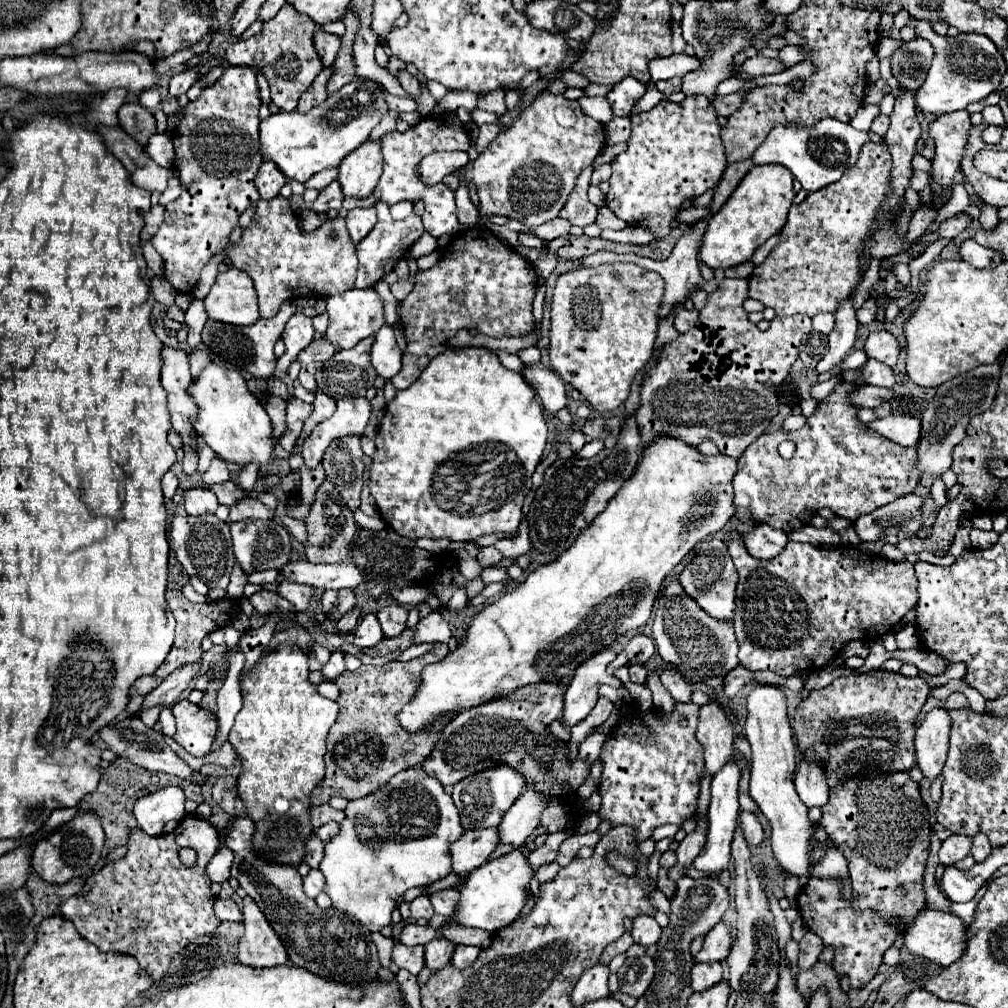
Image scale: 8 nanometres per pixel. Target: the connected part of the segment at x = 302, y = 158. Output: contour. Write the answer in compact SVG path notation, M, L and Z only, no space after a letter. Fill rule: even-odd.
M354 80L342 86L326 102L312 108L308 114L278 112L260 122L260 150L264 160L276 162L286 178L306 182L312 174L324 168L338 168L340 162L368 140L374 126L388 112L384 90L372 80Z

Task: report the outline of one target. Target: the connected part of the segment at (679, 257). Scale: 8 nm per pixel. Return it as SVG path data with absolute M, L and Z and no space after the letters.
M698 220L694 222L692 226L688 226L688 230L684 232L684 236L676 242L670 258L666 258L664 262L652 262L650 258L642 258L642 256L636 256L636 254L616 254L616 252L606 252L606 250L600 250L600 252L594 252L590 256L584 256L584 258L576 258L576 260L568 260L568 258L562 258L556 254L556 262L558 264L568 264L568 262L578 262L580 266L596 266L596 264L608 264L608 262L634 262L646 270L654 270L658 272L664 282L666 282L666 294L664 294L664 300L662 300L662 310L660 310L660 318L668 316L672 306L676 302L684 302L690 292L694 288L702 288L706 290L708 294L712 294L712 290L718 290L718 282L704 282L702 276L700 276L700 270L698 270L698 252L700 252L700 244L702 244L702 238L704 238L704 232L706 232L706 220Z

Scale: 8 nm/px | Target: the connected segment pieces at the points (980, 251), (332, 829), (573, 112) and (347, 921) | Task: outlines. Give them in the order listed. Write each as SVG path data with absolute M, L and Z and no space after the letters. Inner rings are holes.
M976 240L962 242L960 256L962 256L964 262L972 264L974 268L990 268L990 266L998 266L998 264L1006 262L1002 258L1002 254L996 254L996 250L990 250L990 248L980 246Z
M328 822L328 824L322 824L322 826L316 830L316 836L318 836L324 844L328 844L328 842L338 834L338 830L340 830L340 824L338 824L338 822Z
M550 92L538 94L530 106L520 108L518 118L506 126L486 150L478 154L476 160L470 160L462 170L454 172L460 182L472 182L476 186L480 198L480 214L482 216L508 216L528 226L540 226L550 218L556 218L560 208L564 206L568 194L572 192L578 174L592 164L592 160L602 152L604 142L604 126L584 114L576 100L566 100L564 96L554 96Z
M234 816L230 818L228 832L220 840L234 852L234 862L230 868L232 878L240 882L246 894L260 906L264 916L270 920L272 928L286 944L294 966L308 968L322 978L342 984L360 986L378 980L380 962L376 946L370 938L370 930L366 930L366 926L362 926L356 918L350 918L340 910L328 908L326 912L322 912L316 902L304 894L302 878L294 866L278 866L258 860L250 842L252 834L254 822L248 816Z

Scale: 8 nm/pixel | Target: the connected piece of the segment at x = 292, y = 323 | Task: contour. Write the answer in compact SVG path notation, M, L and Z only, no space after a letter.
M296 312L284 328L282 340L286 344L286 352L284 356L278 358L278 366L276 366L276 376L284 374L288 370L288 366L296 360L296 356L314 340L314 326L312 320L308 316L304 316L302 312Z

